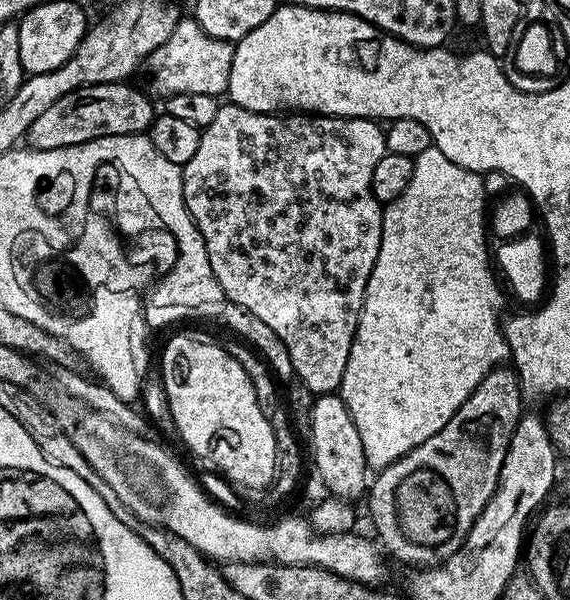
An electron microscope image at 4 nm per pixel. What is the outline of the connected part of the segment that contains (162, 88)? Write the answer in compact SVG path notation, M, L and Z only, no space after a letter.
M183 16L175 24L175 32L171 32L167 44L159 44L159 48L149 54L149 82L161 96L179 92L224 95L231 80L233 48L234 43L207 36L207 32L203 32L203 28L199 28L199 24L191 16Z

